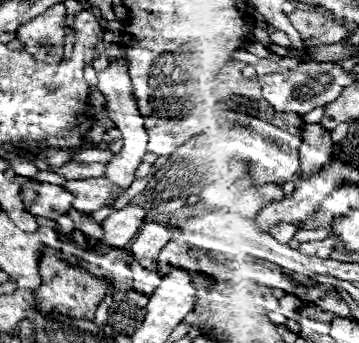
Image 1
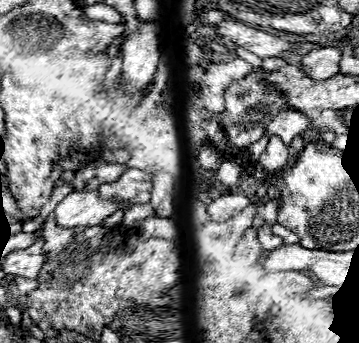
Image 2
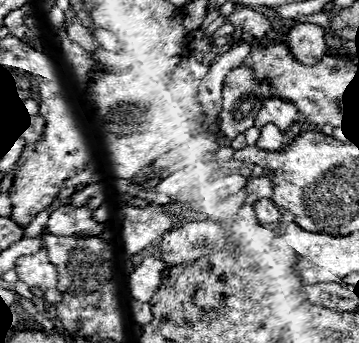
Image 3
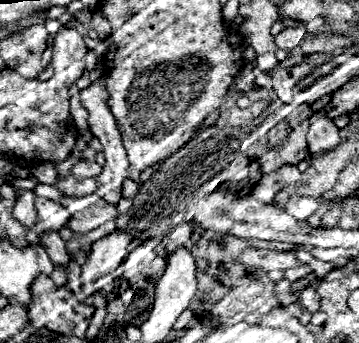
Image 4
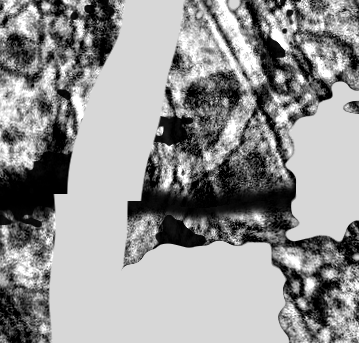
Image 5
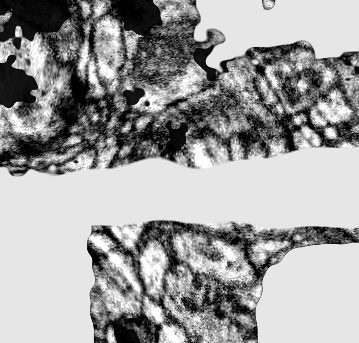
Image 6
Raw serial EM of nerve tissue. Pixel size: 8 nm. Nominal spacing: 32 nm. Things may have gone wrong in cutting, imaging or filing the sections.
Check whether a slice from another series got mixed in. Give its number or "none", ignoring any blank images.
none

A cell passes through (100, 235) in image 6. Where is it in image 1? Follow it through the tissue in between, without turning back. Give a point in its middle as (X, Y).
(92, 232)

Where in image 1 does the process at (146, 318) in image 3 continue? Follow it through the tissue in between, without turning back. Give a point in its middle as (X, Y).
(145, 282)

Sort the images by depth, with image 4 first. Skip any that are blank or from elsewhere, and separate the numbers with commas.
4, 1, 5, 6, 2, 3

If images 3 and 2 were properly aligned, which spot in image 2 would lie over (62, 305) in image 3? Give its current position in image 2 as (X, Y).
(32, 294)

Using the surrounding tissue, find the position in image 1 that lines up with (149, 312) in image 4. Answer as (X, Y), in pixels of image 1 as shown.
(142, 322)

